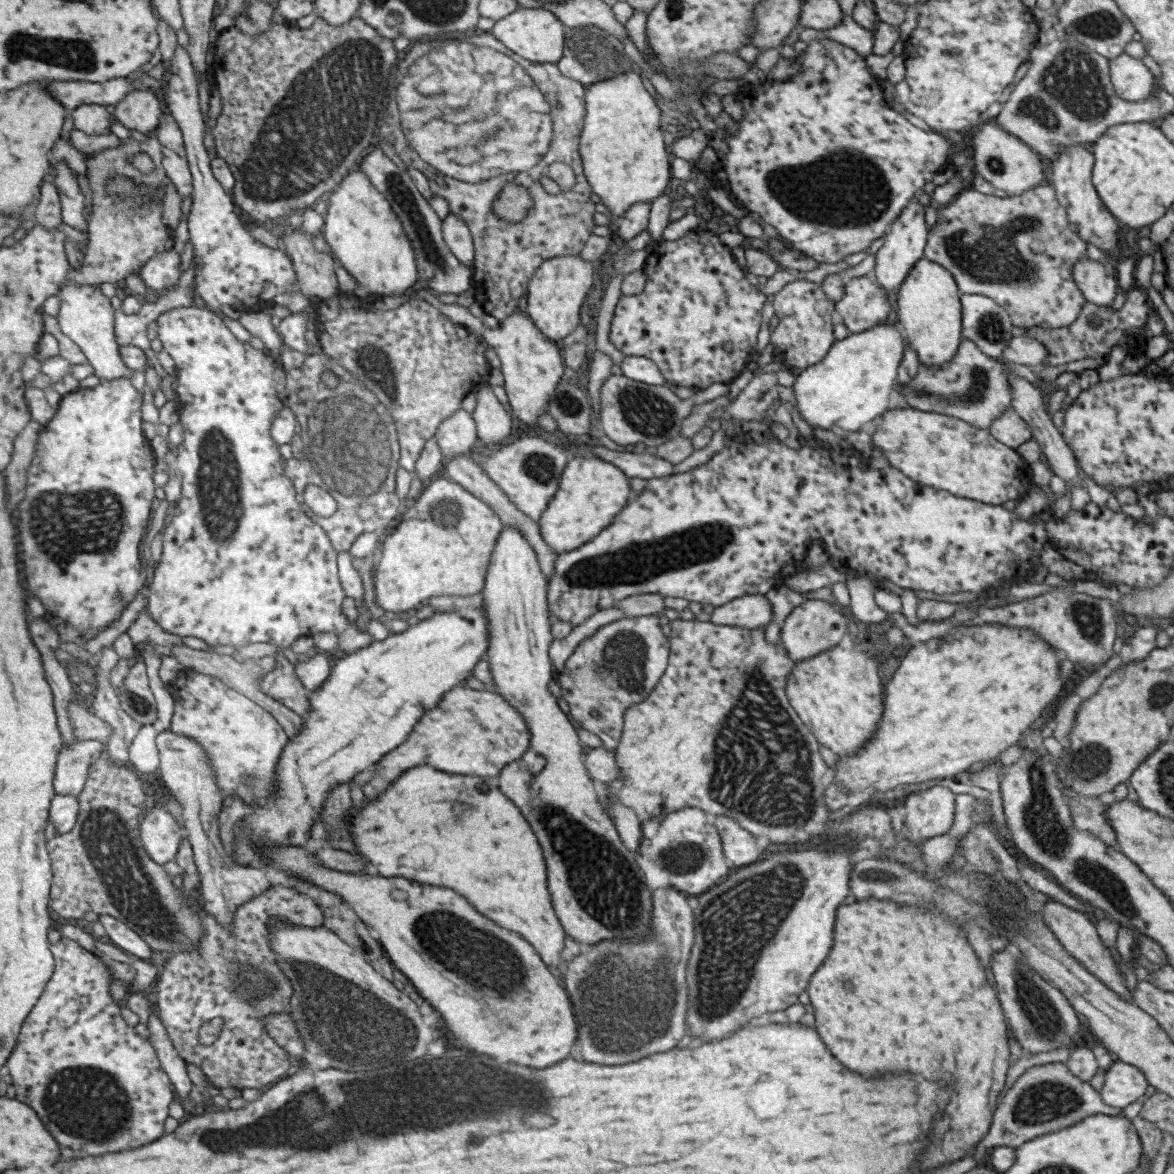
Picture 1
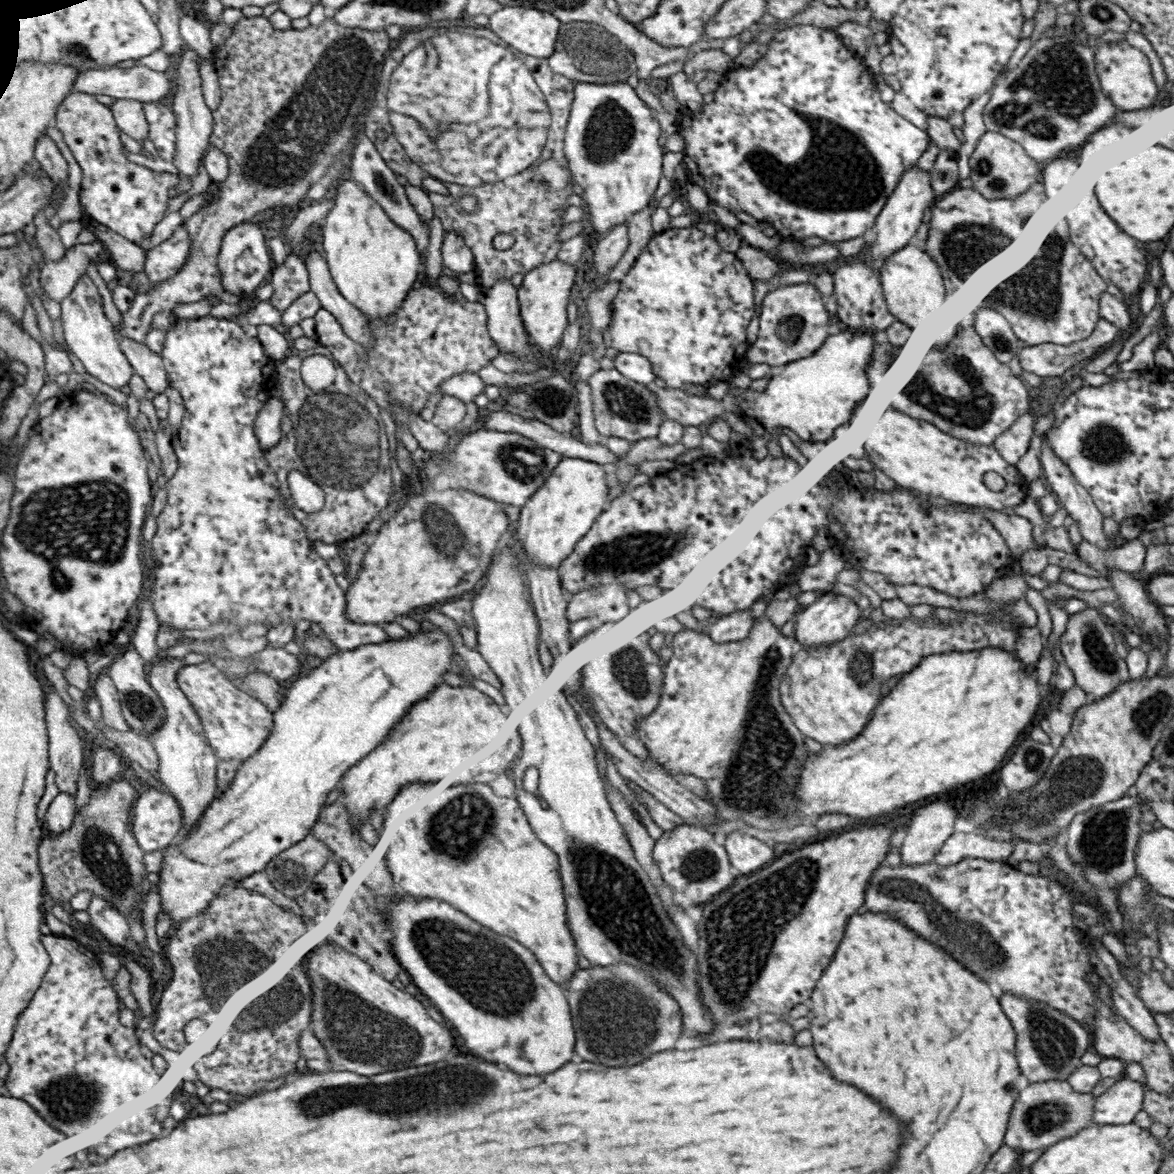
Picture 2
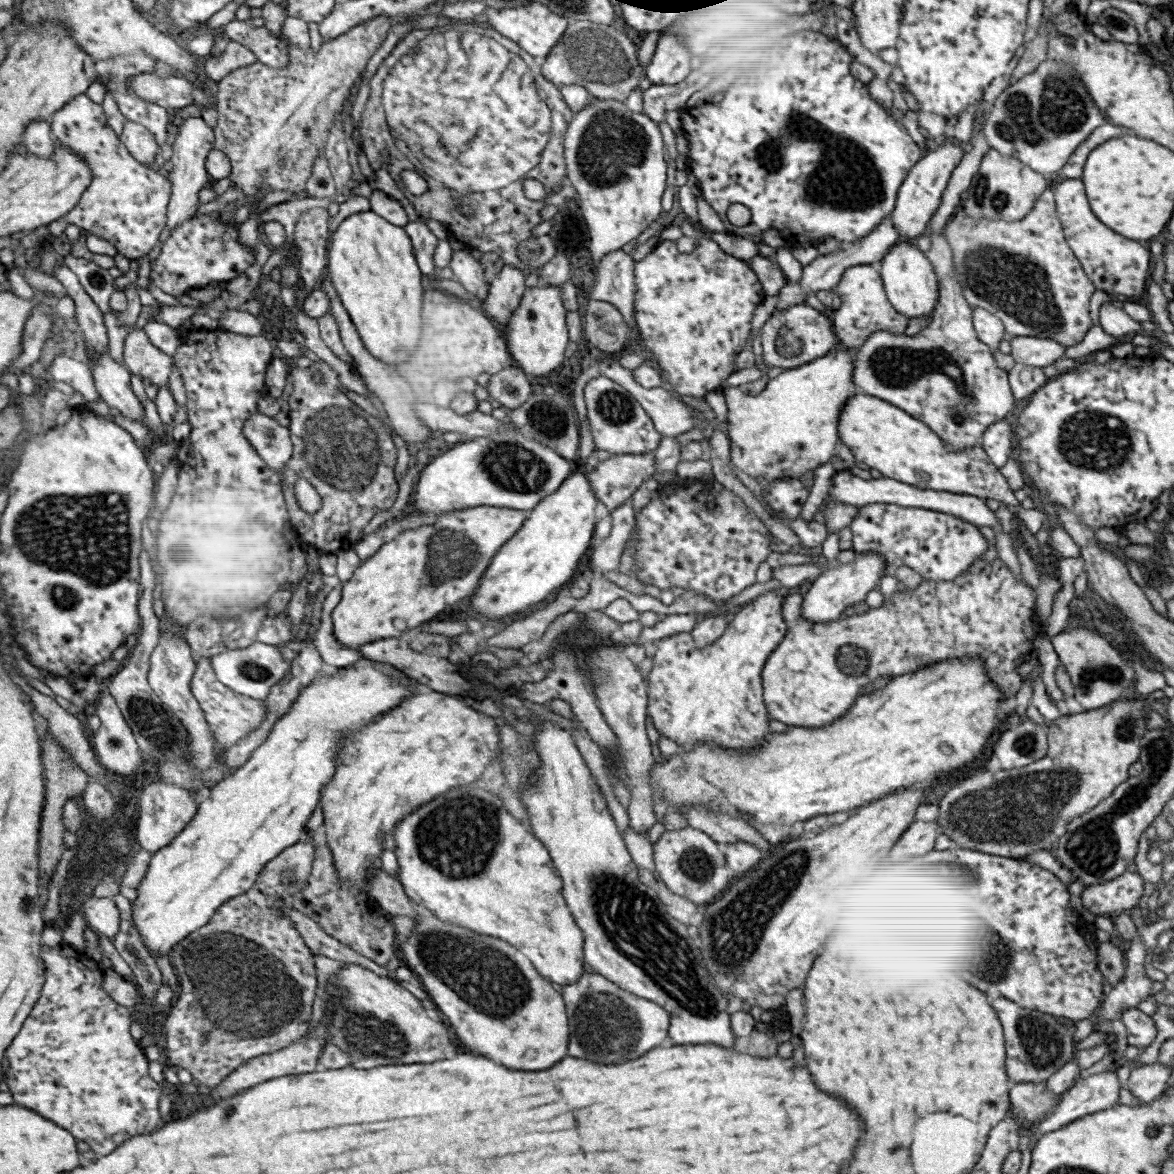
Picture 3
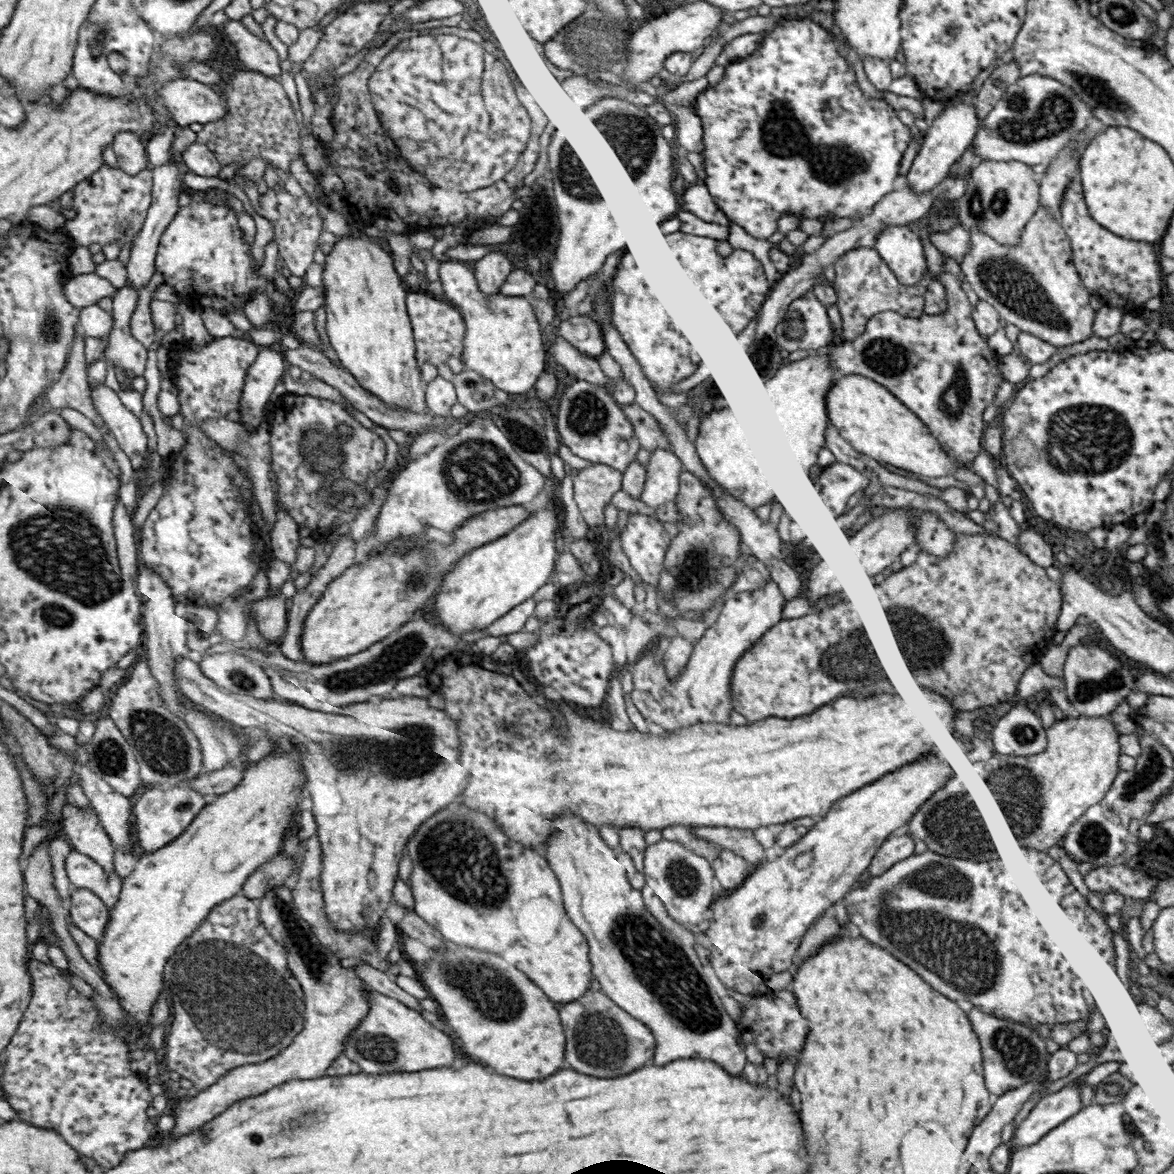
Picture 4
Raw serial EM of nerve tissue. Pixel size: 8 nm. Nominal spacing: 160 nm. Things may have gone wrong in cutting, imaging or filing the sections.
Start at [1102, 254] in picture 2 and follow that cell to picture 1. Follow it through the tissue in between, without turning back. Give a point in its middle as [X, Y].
[1070, 172]

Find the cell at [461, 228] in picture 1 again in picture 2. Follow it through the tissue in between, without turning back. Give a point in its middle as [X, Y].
[458, 256]

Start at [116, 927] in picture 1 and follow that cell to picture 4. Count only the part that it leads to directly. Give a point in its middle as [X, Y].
[92, 914]

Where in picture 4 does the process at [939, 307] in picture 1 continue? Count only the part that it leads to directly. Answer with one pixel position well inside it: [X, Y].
[901, 250]

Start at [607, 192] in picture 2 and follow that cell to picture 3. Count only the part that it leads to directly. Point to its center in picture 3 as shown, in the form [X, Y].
[613, 157]

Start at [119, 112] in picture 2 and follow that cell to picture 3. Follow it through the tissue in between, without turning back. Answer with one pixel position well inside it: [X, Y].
[140, 142]

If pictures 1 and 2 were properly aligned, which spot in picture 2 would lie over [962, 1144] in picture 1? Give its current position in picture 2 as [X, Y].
[971, 1154]

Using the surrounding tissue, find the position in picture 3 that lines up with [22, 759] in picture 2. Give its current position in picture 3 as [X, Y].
[28, 766]

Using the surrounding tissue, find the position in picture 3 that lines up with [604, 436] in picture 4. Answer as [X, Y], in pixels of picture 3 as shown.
[625, 431]

